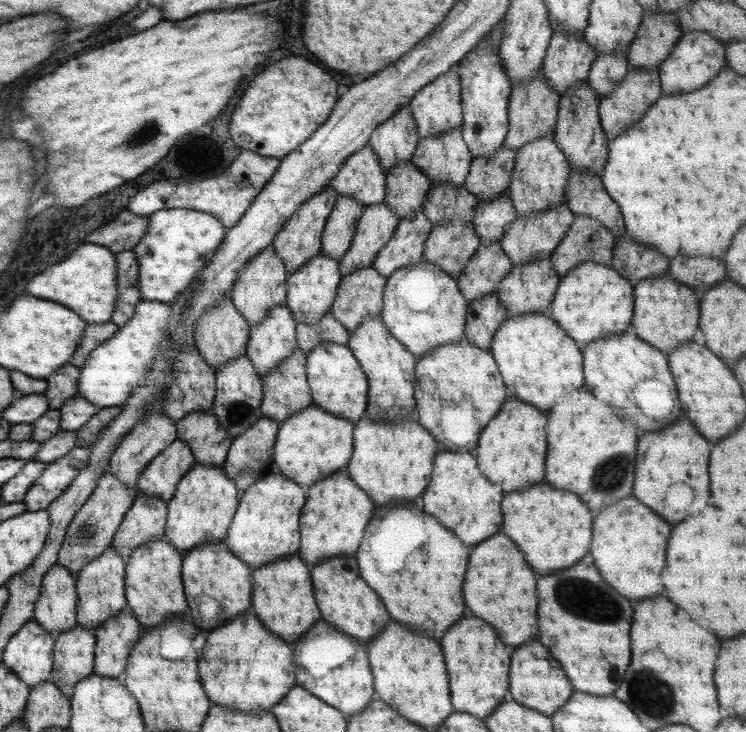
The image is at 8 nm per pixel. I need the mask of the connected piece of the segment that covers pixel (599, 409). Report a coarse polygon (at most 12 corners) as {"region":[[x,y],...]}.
{"region":[[587,390],[546,416],[544,480],[593,515],[631,494],[637,430]]}

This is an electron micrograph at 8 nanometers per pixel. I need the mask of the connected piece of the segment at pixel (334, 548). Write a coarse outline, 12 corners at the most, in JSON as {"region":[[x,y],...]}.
{"region":[[345,468],[313,483],[297,556],[355,555],[375,508]]}

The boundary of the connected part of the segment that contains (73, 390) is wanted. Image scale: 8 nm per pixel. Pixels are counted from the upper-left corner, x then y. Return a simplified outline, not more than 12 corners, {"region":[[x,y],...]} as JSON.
{"region":[[68,362],[45,379],[49,409],[77,394],[78,368]]}

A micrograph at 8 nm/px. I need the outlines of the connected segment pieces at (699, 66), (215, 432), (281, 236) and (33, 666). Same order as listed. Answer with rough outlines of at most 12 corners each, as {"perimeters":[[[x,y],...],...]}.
{"perimeters":[[[681,36],[657,68],[661,94],[691,92],[726,68],[724,44]],[[212,411],[174,424],[194,462],[222,465],[232,438]],[[325,186],[301,203],[271,246],[287,276],[320,253],[337,193]],[[37,621],[9,637],[1,663],[31,689],[49,678],[54,638]]]}

